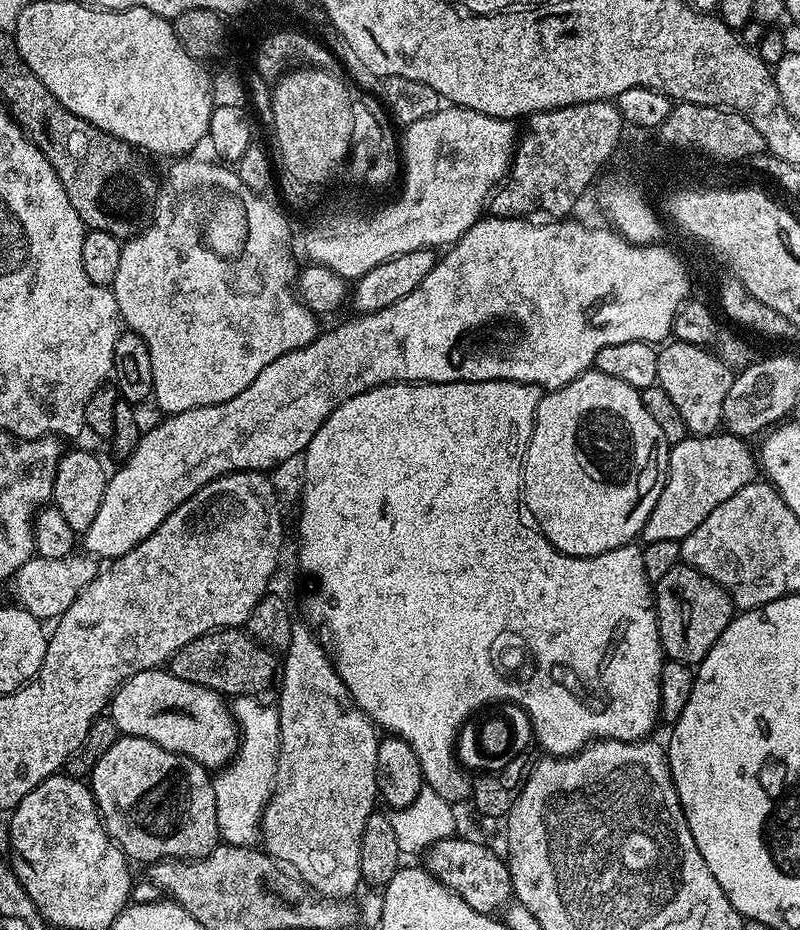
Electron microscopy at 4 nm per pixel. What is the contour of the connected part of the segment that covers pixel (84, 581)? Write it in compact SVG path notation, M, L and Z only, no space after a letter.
M33 554L12 575L10 587L12 587L12 596L16 599L13 601L42 622L55 621L72 605L80 591L95 578L97 571L97 561L88 554L73 554L66 558L42 558Z

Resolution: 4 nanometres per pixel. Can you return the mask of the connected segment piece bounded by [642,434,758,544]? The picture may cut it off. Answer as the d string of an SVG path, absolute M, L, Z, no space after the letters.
M731 434L715 436L688 435L682 442L668 449L668 481L662 494L650 510L650 518L642 533L648 544L668 544L686 539L702 522L710 510L718 510L726 498L734 498L742 486L753 483L758 476L758 456L748 449L747 439Z

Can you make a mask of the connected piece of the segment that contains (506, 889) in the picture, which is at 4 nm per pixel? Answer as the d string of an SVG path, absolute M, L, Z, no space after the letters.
M451 836L428 849L422 856L423 867L435 880L442 882L442 886L458 894L466 906L479 912L499 913L513 899L507 859L476 840L463 840L462 836Z

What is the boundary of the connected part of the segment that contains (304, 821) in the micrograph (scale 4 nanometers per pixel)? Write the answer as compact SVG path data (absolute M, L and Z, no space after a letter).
M296 622L292 625L292 633L290 634L290 646L282 653L282 675L280 677L280 699L278 701L278 711L280 714L280 756L276 759L276 784L275 792L272 794L272 799L264 808L263 821L262 821L262 844L266 849L267 853L270 855L277 856L278 858L286 858L291 860L293 864L296 864L297 868L300 868L300 871L304 876L308 877L308 880L312 884L316 884L317 888L324 889L324 893L327 895L329 900L343 900L345 898L351 897L351 892L355 890L356 887L361 887L362 881L360 878L360 863L362 862L362 836L366 830L366 818L370 818L370 814L377 807L378 804L378 793L376 791L376 771L378 770L378 746L380 745L381 737L376 736L378 733L377 725L373 724L372 719L362 711L358 705L354 702L354 698L350 694L350 690L346 690L346 686L342 682L342 678L338 674L335 664L332 662L332 657L330 655L329 649L325 647L322 643L319 635L307 623Z

